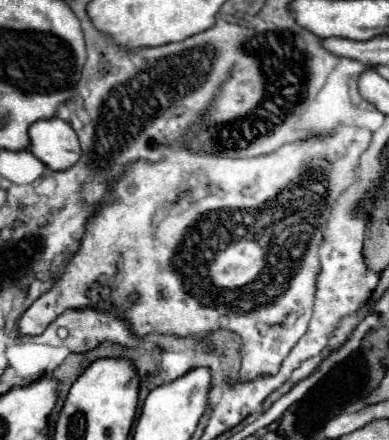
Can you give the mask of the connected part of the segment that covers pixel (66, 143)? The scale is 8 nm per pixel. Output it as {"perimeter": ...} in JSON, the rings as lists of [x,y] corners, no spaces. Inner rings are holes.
{"perimeter":[[[60,118],[34,122],[28,136],[28,152],[32,152],[50,170],[66,170],[80,158],[78,136],[72,126]]]}

